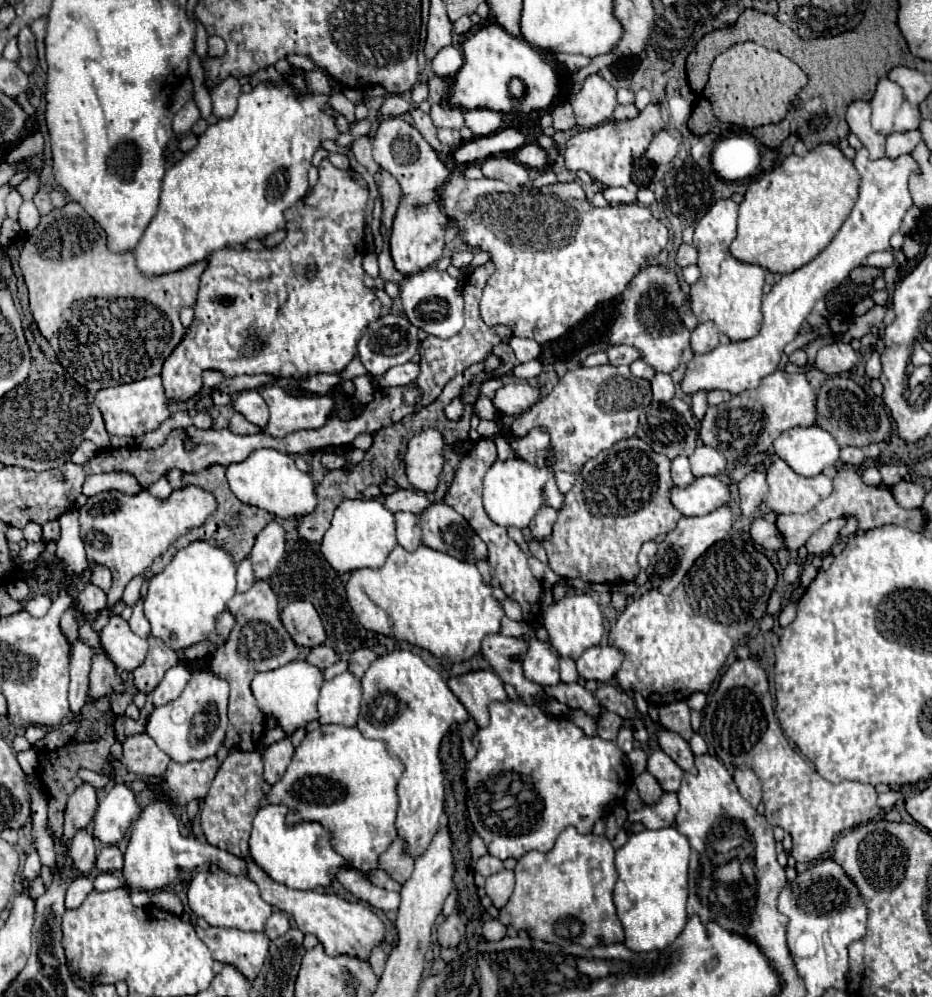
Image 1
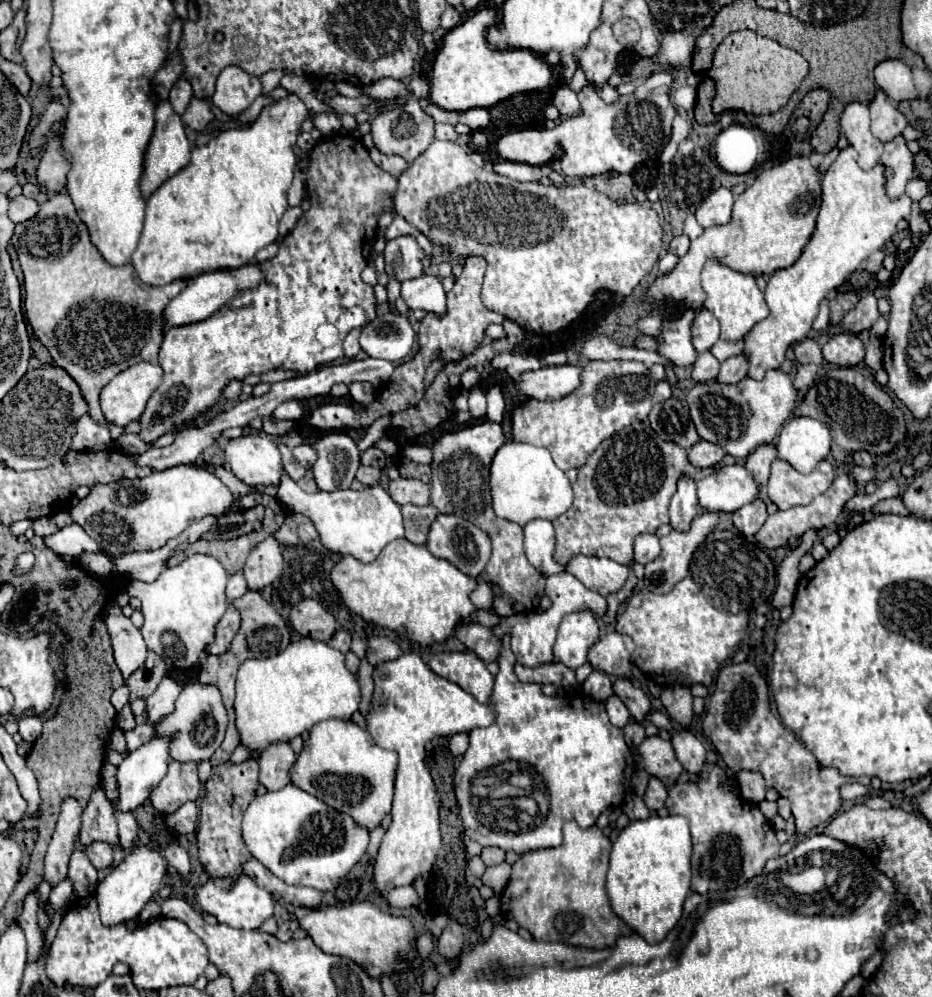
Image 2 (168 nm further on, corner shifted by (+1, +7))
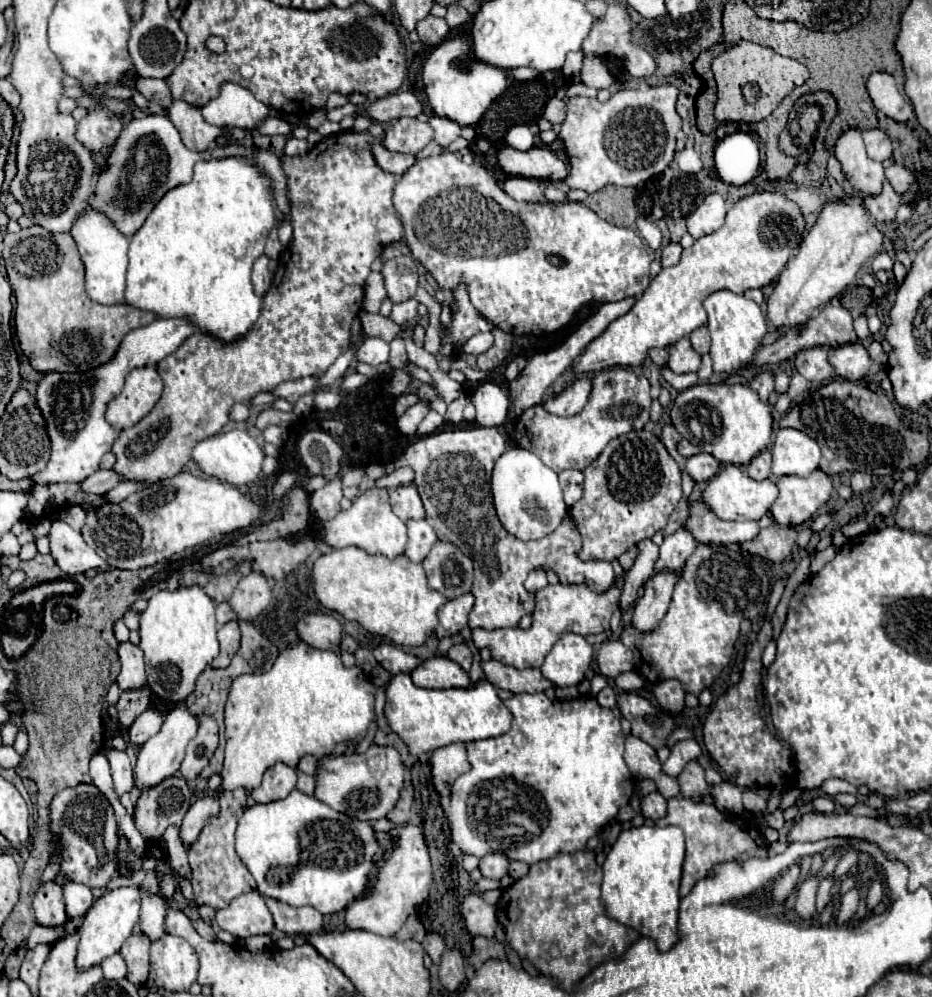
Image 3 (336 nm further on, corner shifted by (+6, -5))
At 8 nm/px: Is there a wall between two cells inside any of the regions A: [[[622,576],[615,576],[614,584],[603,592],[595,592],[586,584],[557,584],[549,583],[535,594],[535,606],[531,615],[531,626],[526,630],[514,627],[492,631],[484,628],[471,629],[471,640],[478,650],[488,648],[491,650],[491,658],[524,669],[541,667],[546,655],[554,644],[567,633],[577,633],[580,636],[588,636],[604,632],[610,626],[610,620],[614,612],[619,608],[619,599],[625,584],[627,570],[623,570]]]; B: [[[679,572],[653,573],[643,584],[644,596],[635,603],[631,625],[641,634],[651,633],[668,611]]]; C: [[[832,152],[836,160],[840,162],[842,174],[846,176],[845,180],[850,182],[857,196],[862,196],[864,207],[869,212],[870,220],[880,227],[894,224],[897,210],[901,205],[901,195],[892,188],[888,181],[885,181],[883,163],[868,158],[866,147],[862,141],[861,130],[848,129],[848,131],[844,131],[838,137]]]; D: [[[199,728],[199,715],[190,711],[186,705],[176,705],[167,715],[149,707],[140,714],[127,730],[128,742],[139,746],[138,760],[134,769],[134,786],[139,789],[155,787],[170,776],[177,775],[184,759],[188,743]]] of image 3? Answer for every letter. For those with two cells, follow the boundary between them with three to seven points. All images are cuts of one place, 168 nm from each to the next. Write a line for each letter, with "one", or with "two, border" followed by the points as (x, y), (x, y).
A: one
B: one
C: two, border (885, 181), (882, 184), (881, 190), (876, 195), (862, 197)
D: two, border (164, 716), (163, 722), (156, 733), (140, 747)

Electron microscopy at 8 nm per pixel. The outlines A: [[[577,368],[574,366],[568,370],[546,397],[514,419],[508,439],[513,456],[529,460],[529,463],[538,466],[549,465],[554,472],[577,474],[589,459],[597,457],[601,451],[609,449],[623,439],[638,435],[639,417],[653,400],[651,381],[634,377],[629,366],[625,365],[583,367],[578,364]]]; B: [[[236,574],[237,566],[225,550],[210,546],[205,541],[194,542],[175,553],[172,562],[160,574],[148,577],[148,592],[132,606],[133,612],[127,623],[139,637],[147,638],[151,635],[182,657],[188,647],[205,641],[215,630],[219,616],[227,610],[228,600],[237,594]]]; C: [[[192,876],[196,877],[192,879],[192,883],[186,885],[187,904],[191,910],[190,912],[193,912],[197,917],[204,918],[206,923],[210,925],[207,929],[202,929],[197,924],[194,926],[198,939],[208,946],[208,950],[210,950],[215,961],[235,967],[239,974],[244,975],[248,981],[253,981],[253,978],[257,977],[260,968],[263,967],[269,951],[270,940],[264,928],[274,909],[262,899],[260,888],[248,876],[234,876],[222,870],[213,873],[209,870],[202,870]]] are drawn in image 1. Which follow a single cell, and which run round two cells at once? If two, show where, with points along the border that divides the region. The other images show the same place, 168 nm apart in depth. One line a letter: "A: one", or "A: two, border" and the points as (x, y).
A: two, border (510, 436), (521, 437), (541, 426), (549, 440), (548, 464)
B: two, border (142, 599), (142, 612), (149, 623), (150, 634)
C: two, border (210, 926), (233, 927), (245, 931), (263, 931)

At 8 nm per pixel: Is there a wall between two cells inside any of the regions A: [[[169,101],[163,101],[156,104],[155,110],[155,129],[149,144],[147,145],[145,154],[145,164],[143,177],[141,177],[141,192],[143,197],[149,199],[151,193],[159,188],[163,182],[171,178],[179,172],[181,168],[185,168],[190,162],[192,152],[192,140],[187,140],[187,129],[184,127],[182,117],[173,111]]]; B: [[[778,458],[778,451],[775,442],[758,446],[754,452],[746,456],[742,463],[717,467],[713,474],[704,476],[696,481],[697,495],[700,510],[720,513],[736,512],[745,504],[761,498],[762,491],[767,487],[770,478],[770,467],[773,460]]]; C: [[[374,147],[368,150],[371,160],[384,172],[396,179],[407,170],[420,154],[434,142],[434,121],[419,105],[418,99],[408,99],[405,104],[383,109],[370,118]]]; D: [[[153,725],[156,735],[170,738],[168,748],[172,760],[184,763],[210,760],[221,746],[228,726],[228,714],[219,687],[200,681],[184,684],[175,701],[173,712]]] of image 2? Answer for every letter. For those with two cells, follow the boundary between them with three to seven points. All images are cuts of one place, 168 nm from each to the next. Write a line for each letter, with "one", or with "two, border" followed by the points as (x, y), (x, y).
A: one
B: two, border (742, 463), (752, 475), (756, 486), (761, 491)
C: two, border (374, 147), (386, 155), (399, 155), (407, 165)
D: one

